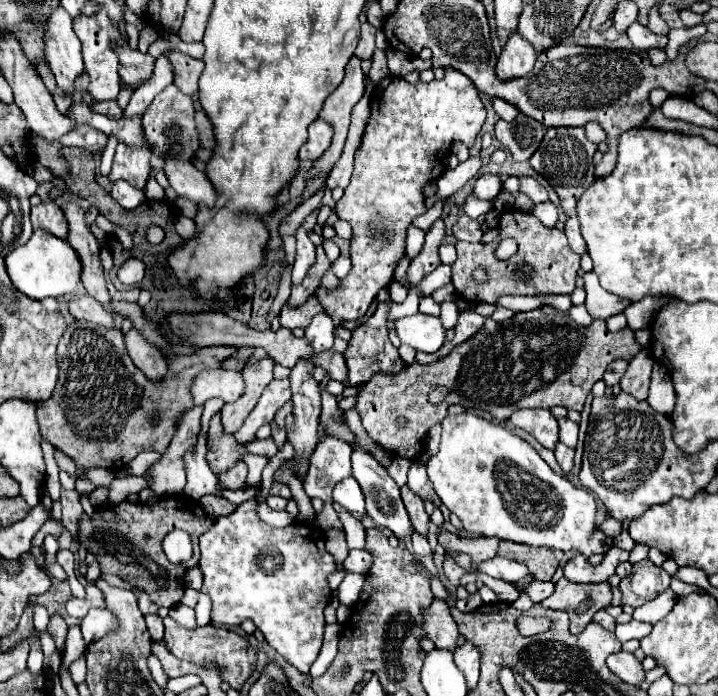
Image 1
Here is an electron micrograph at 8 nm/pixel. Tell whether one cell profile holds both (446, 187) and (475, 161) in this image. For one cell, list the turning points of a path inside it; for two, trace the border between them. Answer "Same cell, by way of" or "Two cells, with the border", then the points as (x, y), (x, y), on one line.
Same cell, by way of (460, 173)

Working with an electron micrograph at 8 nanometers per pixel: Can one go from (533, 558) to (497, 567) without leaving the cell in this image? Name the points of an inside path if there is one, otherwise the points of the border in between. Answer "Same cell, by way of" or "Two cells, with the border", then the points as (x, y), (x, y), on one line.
Two cells, with the border (497, 556), (518, 561), (527, 568), (527, 576), (517, 583)

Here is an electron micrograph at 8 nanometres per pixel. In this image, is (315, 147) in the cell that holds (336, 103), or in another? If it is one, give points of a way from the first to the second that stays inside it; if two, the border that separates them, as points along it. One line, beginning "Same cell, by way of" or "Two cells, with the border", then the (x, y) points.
Two cells, with the border (314, 162), (329, 149), (334, 135), (332, 125), (328, 121), (319, 118)

